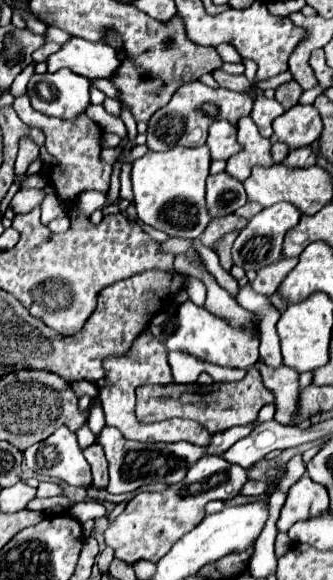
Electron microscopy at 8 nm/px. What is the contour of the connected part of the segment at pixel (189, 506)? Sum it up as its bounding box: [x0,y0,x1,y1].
[105,456,245,564]

